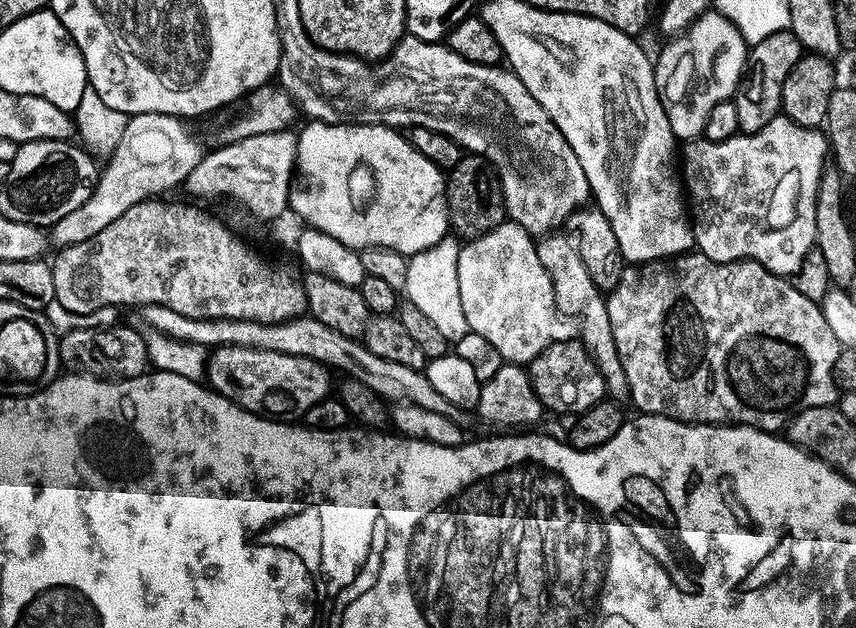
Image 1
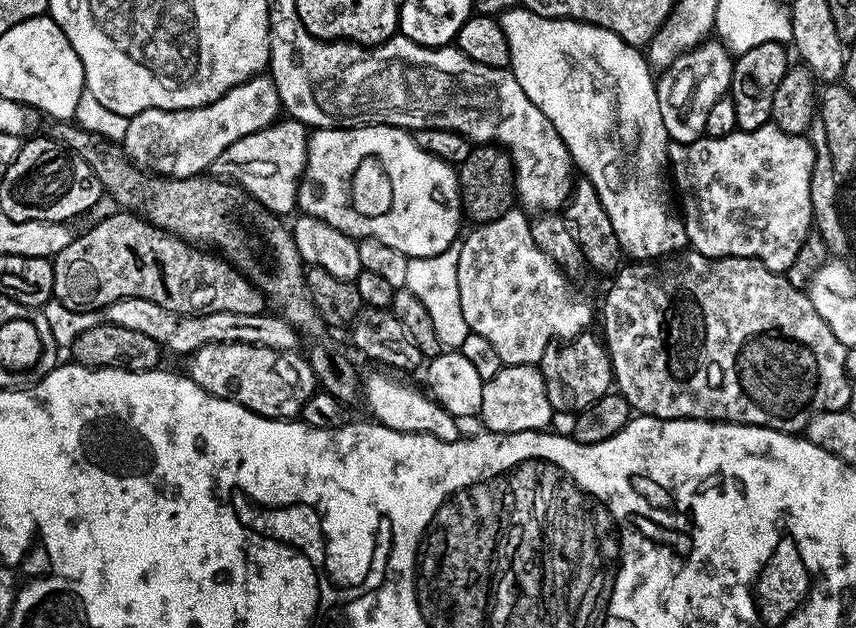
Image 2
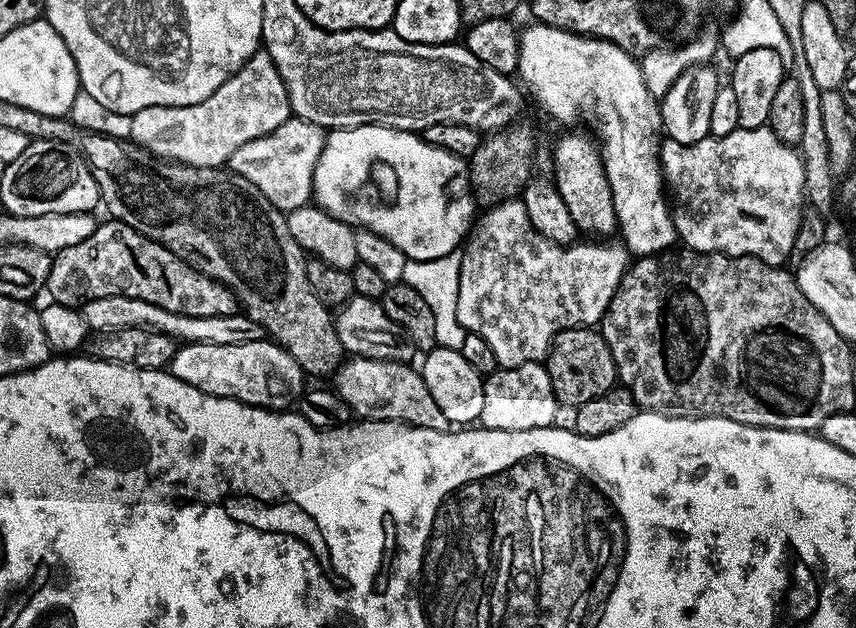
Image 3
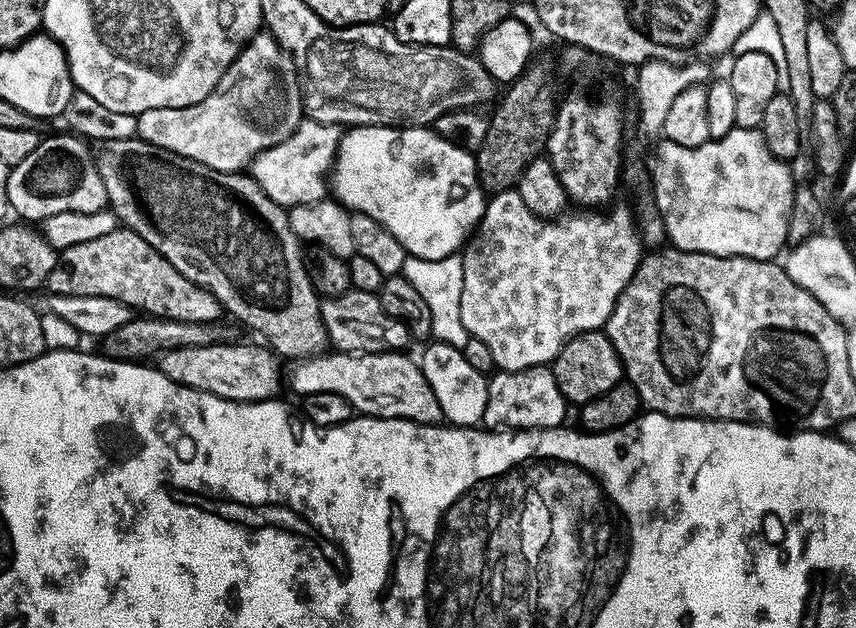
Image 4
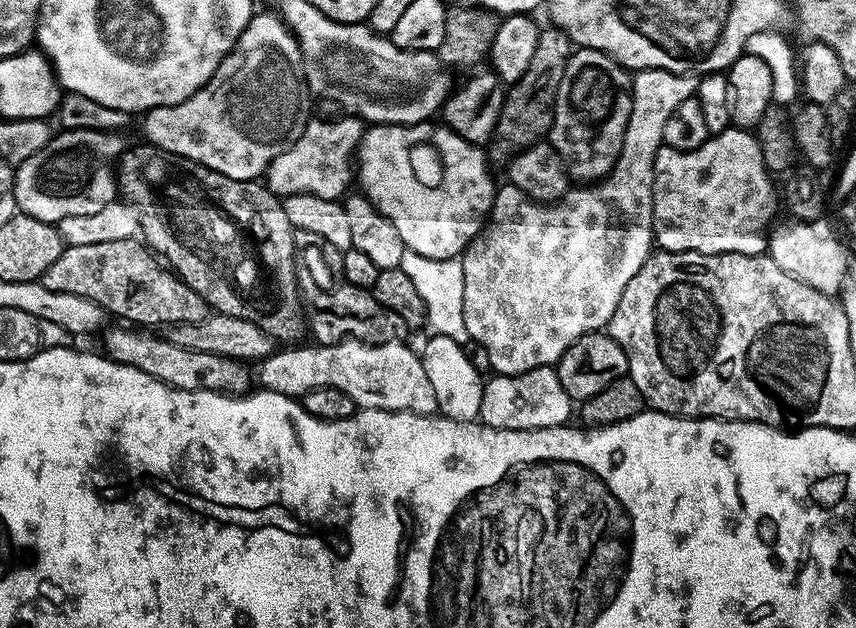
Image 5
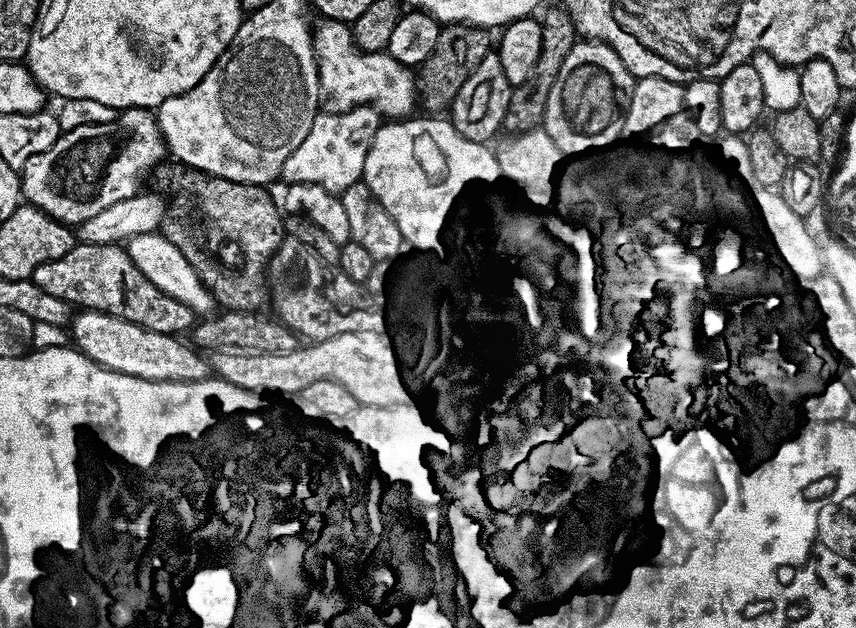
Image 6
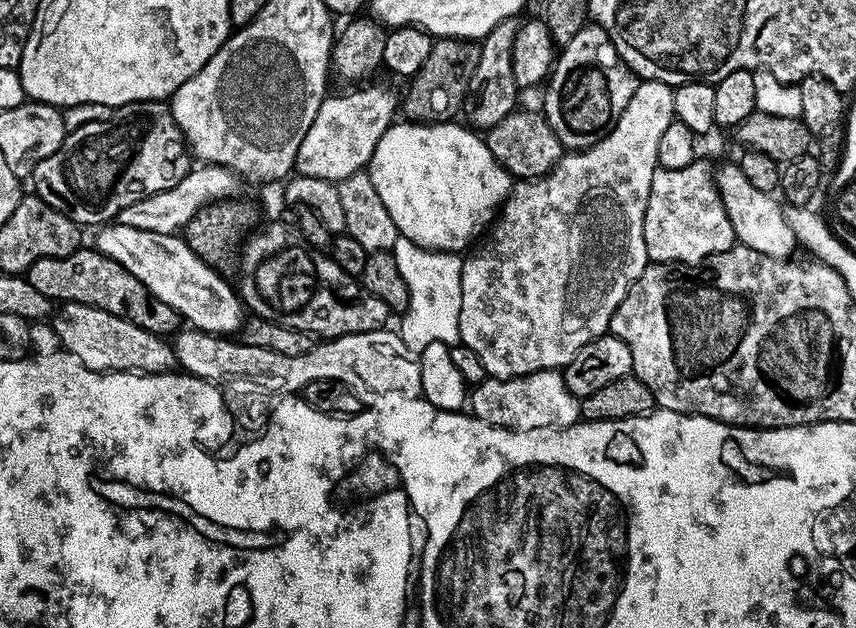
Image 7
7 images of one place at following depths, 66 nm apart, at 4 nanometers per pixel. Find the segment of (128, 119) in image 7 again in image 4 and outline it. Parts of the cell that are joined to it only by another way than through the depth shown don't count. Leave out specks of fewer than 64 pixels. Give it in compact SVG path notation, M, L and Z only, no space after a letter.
M75 135L47 136L22 162L11 165L8 170L6 194L8 206L21 221L42 222L50 214L81 212L90 214L105 207L106 186L102 186L102 174L98 174L96 158L89 141Z

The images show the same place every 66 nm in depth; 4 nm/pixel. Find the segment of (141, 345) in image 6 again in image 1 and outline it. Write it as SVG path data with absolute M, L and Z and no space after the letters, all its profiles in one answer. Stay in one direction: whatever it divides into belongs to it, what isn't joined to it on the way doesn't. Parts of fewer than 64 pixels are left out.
M217 348L206 364L206 380L212 391L256 416L281 422L302 418L314 402L329 399L334 380L332 384L328 375L329 369L316 360L261 348Z

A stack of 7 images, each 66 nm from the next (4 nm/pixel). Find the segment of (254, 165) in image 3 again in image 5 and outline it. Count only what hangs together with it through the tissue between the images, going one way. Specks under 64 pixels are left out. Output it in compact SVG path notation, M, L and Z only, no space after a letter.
M346 115L332 118L336 120L316 119L309 119L306 130L298 138L298 142L294 142L286 150L282 150L282 154L278 154L278 158L274 158L274 162L270 162L266 173L266 187L274 195L283 198L294 194L314 194L318 198L340 200L349 191L348 183L351 180L353 183L354 180L354 157L357 155L360 140L366 131L365 121L361 120L359 116Z

